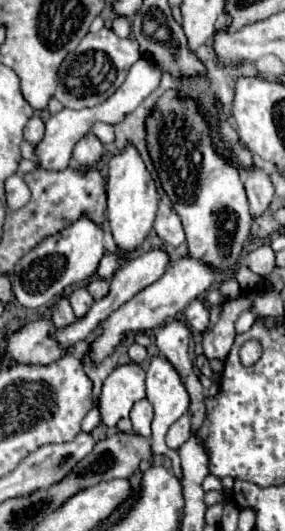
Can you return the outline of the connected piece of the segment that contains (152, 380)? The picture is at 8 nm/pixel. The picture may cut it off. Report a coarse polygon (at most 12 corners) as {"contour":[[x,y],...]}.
{"contour":[[152,356],[146,398],[154,406],[152,450],[171,459],[182,481],[180,457],[164,442],[168,428],[188,412],[180,372]]}

